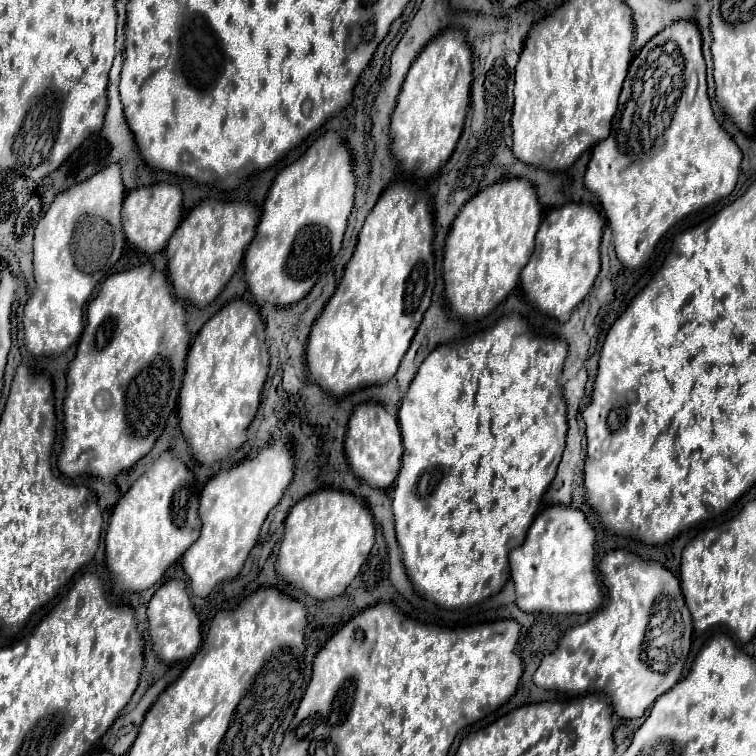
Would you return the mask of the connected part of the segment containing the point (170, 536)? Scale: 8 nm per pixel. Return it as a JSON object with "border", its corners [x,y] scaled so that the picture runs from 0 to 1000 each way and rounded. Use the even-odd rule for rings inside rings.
{"border":[[[216,598],[157,659],[142,706],[139,741],[152,770],[152,783],[189,783],[231,746],[263,712],[263,648],[255,624],[226,598]]]}

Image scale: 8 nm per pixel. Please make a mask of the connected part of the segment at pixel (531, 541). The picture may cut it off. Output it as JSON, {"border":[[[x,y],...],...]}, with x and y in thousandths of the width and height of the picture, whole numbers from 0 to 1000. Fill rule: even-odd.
{"border":[[[729,669],[718,675],[705,688],[694,717],[676,728],[673,743],[684,802],[692,810],[779,812],[798,796],[795,778],[784,757],[787,701],[766,672]]]}

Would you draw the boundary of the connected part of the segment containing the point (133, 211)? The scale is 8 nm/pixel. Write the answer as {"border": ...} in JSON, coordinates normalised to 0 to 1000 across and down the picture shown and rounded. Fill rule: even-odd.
{"border":[[[202,243],[189,246],[168,257],[163,267],[163,304],[168,317],[187,333],[205,336],[221,325],[221,317],[231,307],[242,286],[242,257],[234,243]]]}

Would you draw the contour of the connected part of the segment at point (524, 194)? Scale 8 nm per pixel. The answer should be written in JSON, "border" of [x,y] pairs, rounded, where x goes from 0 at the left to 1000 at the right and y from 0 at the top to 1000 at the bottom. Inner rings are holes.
{"border":[[[671,235],[655,241],[626,259],[612,278],[604,283],[597,307],[589,323],[589,344],[586,344],[586,370],[589,370],[589,392],[594,399],[595,415],[602,423],[618,423],[642,418],[652,407],[671,394],[685,377],[689,357],[694,354],[705,328],[708,310],[716,296],[716,272],[708,257],[708,249],[694,235]]]}

